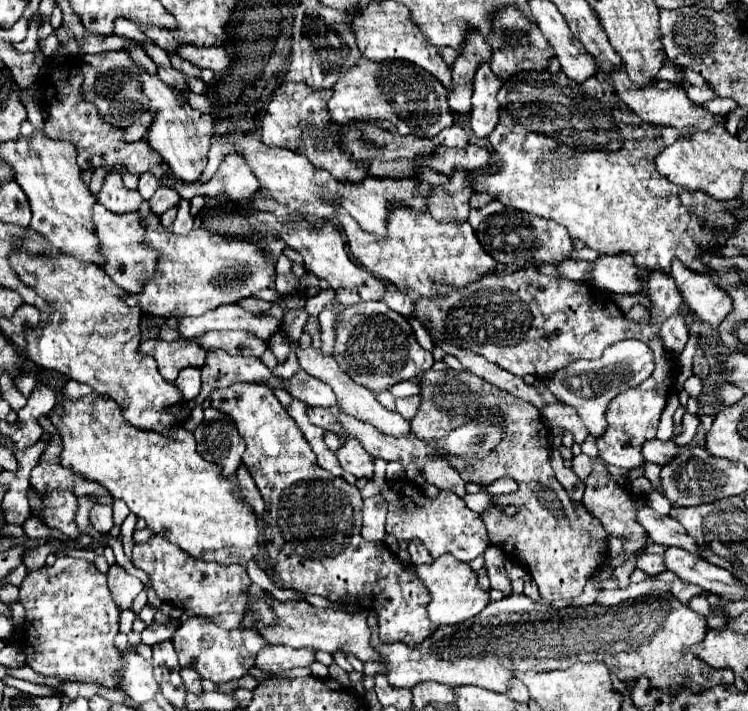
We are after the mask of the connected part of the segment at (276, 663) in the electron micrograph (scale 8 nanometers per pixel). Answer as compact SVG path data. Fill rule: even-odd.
M265 646L257 654L257 668L267 672L291 670L297 666L311 666L315 662L315 648L289 648L289 646Z

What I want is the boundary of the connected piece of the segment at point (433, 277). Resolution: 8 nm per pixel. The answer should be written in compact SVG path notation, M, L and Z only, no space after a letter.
M397 208L389 216L389 236L377 238L375 244L353 244L355 260L375 276L383 276L399 290L417 290L431 298L431 284L439 282L451 288L463 288L497 270L497 262L481 248L469 222L437 222L429 212L415 214Z

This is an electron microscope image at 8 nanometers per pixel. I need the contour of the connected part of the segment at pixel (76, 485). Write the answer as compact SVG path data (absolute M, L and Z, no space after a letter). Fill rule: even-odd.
M53 432L45 452L41 454L39 464L31 470L31 484L41 494L47 494L53 490L69 490L75 496L83 496L83 494L109 496L109 492L101 484L83 480L75 472L61 468L59 454L61 454L61 436L57 436L57 432Z

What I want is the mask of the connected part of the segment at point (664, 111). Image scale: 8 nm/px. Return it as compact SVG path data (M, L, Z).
M599 68L597 72L605 74L605 76L615 84L617 96L619 96L629 108L633 108L633 112L637 112L637 116L639 116L641 120L645 120L647 124L673 126L673 128L679 128L679 130L697 128L697 130L701 130L701 132L707 132L707 130L711 130L713 126L727 122L727 116L723 116L723 114L711 114L711 112L705 110L703 106L691 102L691 100L687 98L685 88L681 88L679 84L671 84L671 82L659 80L659 82L655 82L653 86L649 86L649 88L643 88L643 90L637 88L637 90L633 90L633 88L631 88L631 80L629 80L629 76L625 74L625 70L621 70L621 72L603 72L603 70Z

